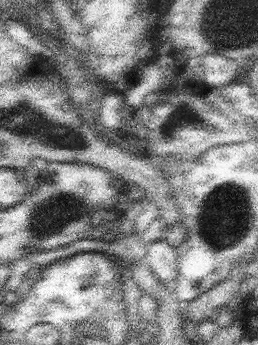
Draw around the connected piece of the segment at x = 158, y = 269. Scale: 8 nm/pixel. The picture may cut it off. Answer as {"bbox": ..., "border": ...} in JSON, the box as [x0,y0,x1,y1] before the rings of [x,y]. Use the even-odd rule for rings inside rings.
{"bbox":[145,237,178,283],"border":[[[161,237],[148,245],[145,256],[154,277],[161,283],[177,281],[178,276],[178,253],[164,237]]]}

